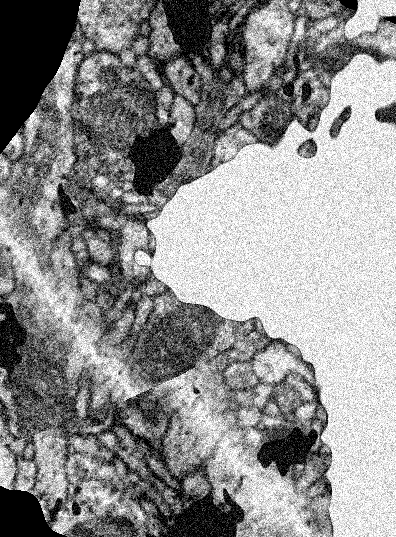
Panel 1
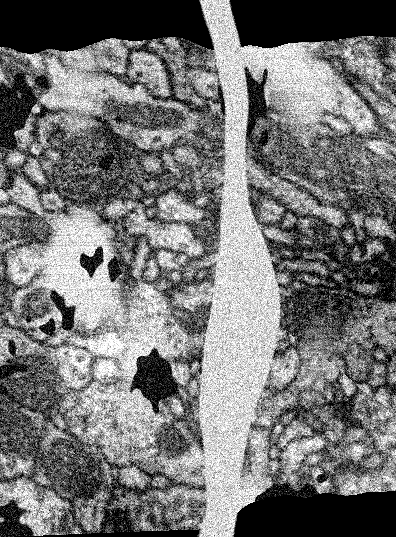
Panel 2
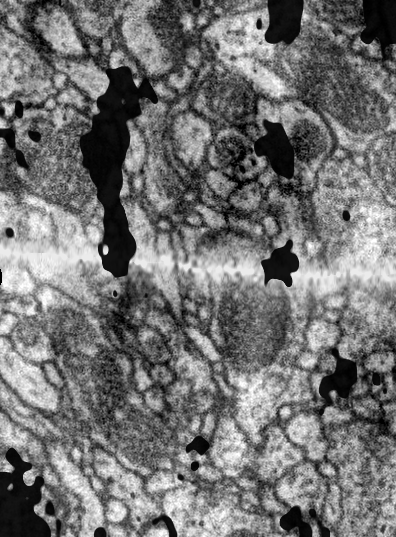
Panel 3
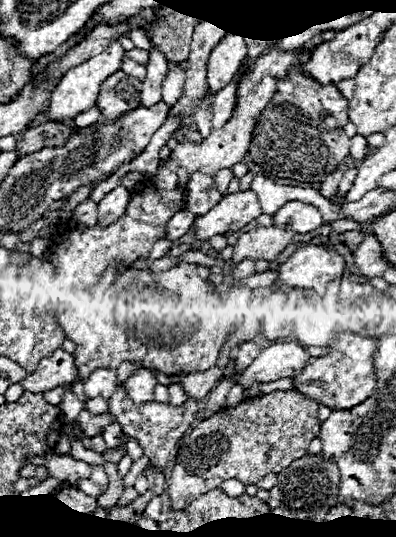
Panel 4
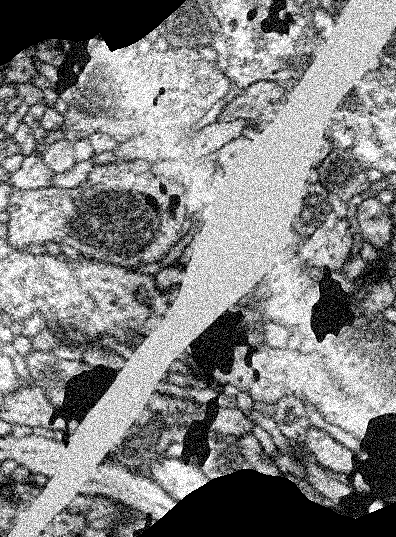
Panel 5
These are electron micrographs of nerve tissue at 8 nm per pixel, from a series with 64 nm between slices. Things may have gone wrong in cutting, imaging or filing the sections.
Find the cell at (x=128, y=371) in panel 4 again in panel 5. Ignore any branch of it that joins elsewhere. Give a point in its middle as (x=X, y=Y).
(x=76, y=174)

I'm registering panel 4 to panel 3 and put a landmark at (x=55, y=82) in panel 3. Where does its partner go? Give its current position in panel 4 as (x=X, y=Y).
(x=372, y=133)

